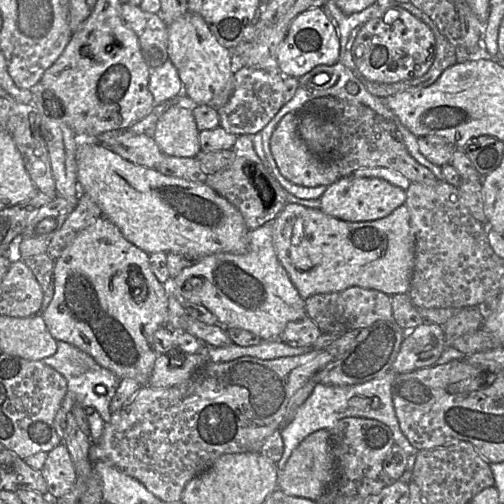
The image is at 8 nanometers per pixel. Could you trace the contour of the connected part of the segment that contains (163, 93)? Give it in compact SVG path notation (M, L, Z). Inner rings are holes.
M170 59L161 66L151 69L148 88L155 105L173 102L182 95L183 84Z

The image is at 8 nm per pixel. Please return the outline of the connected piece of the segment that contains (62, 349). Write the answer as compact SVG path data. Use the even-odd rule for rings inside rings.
M57 341L56 353L41 361L59 372L66 379L67 392L61 406L65 414L70 412L73 406L78 404L84 408L93 407L105 423L110 421L112 413L109 405L120 385L121 379L119 377L110 370L100 366L94 359L92 360L81 350L76 349L75 346L64 341ZM97 385L103 385L106 388L106 393L102 395L96 394L94 388Z

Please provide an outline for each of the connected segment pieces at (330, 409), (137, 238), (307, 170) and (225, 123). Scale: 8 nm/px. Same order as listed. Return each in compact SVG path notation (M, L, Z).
M388 372L380 378L368 382L347 385L329 386L316 383L309 397L297 408L294 418L280 429L284 452L277 462L277 468L282 469L295 448L310 434L324 429L333 431L339 420L347 417L376 419L389 427L394 442L409 455L418 452L402 433L393 406L392 386L397 373Z
M80 140L76 151L80 193L88 194L122 235L148 254L174 252L195 262L205 256L248 250L248 232L239 210L206 183L162 174L134 164L96 140Z
M298 112L286 114L277 124L270 138L270 150L280 173L290 182L304 186L329 186L343 176L337 163L328 162L314 155L300 138L297 131Z
M236 66L233 92L227 103L218 109L219 126L236 136L261 132L285 104L283 79L281 73L270 74L260 69Z

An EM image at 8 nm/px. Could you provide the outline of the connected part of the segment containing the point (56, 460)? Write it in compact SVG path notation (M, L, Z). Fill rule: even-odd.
M59 444L47 453L46 461L40 472L47 484L47 495L44 496L56 500L72 489L76 472L64 444Z

